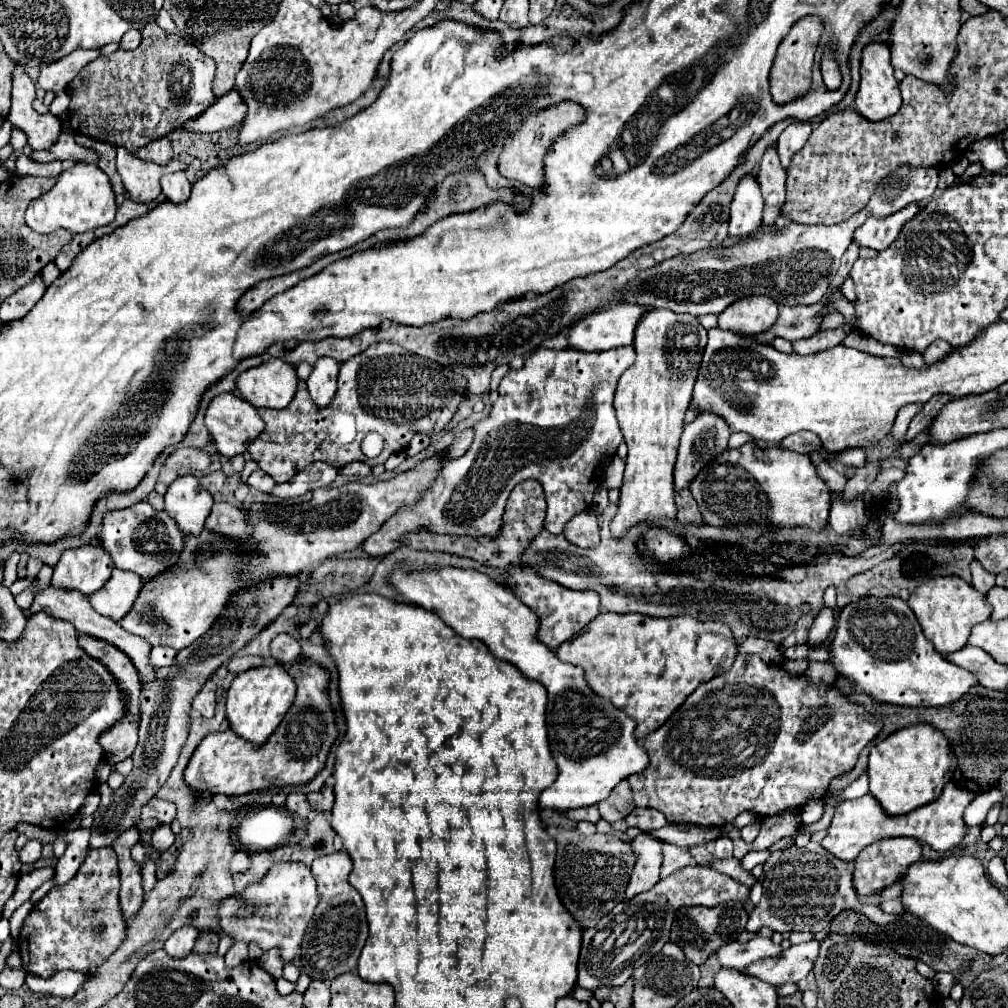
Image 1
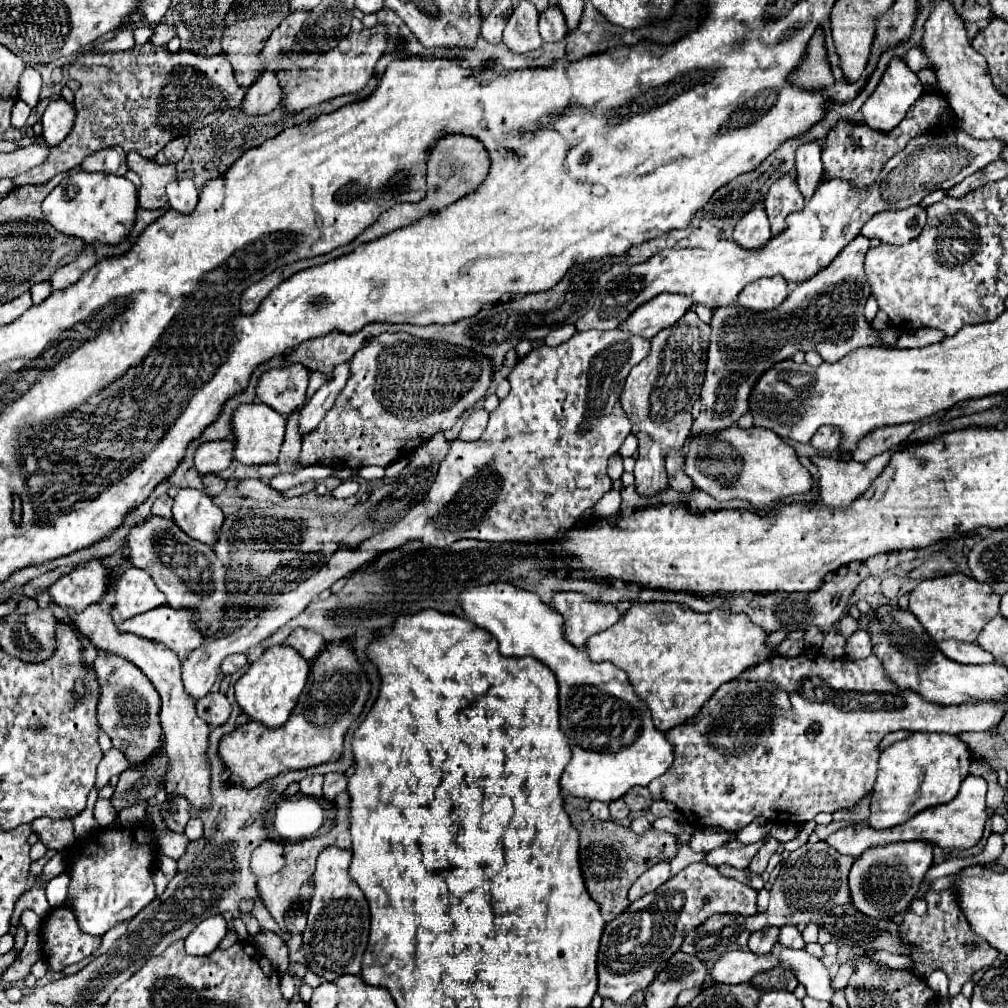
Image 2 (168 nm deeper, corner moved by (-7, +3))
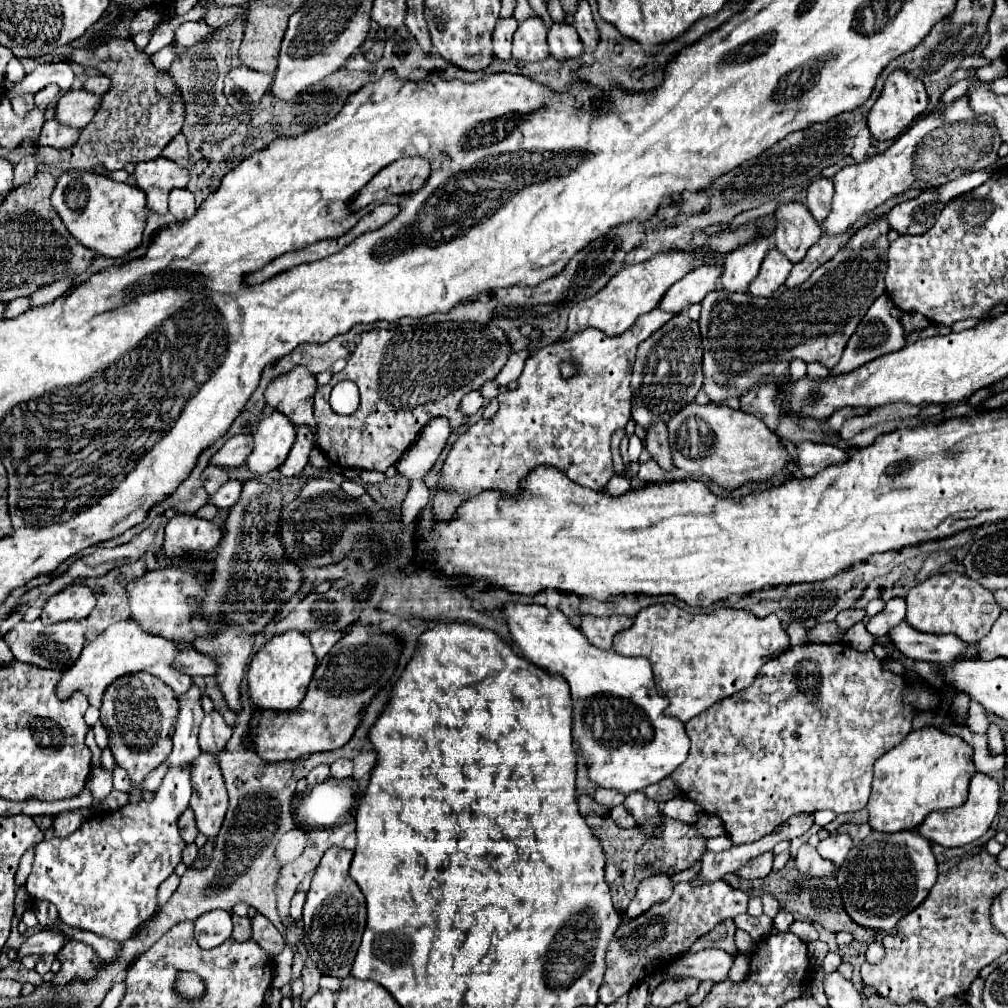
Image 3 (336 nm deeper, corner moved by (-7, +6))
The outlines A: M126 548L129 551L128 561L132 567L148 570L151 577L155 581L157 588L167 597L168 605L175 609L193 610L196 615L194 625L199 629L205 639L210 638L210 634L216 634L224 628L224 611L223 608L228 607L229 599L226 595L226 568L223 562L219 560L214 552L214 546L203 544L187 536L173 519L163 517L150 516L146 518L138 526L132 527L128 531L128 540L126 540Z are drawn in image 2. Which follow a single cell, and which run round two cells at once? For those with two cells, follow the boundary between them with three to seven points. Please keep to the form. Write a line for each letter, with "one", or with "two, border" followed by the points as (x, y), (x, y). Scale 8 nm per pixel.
A: one

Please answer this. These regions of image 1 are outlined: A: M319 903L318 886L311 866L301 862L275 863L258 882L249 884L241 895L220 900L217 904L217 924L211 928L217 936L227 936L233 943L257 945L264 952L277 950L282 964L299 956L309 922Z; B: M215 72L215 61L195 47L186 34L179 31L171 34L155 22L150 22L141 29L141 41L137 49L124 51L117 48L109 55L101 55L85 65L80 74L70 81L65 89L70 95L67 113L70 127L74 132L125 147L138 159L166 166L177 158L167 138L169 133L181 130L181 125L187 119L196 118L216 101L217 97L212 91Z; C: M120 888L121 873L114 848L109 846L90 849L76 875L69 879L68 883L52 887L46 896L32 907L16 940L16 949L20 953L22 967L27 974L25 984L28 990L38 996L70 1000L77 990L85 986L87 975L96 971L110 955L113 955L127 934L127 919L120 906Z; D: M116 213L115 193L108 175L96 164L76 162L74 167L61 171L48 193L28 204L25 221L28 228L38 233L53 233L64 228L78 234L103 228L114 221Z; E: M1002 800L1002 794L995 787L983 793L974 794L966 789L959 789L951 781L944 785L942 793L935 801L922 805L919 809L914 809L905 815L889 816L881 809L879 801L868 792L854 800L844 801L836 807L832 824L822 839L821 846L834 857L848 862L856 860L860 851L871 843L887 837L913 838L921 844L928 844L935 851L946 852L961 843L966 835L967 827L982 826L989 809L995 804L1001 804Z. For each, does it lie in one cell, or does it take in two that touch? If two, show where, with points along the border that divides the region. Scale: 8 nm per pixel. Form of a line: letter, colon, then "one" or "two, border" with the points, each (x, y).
A: one
B: two, border (166, 136), (150, 140), (140, 146), (135, 153)
C: two, border (27, 974), (46, 977), (58, 970), (70, 969), (81, 971), (86, 976)
D: one
E: two, border (977, 794), (962, 813), (963, 822), (967, 826)

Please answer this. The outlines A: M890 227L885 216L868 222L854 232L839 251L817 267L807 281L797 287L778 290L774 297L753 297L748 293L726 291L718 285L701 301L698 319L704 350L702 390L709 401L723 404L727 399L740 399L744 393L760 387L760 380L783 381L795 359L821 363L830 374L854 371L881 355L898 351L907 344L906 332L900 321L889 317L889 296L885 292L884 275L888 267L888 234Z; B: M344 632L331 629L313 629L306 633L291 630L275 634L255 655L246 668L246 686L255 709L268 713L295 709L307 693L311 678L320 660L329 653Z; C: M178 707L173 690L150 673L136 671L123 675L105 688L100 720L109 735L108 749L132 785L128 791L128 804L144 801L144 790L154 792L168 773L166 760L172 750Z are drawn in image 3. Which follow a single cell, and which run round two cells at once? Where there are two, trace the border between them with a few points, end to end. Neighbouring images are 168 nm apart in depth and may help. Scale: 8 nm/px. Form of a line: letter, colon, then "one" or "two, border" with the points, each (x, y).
A: two, border (885, 294), (881, 294), (868, 307), (832, 370)
B: two, border (307, 634), (306, 637), (315, 656), (319, 660)
C: two, border (165, 762), (161, 762), (144, 779), (141, 784), (144, 789)

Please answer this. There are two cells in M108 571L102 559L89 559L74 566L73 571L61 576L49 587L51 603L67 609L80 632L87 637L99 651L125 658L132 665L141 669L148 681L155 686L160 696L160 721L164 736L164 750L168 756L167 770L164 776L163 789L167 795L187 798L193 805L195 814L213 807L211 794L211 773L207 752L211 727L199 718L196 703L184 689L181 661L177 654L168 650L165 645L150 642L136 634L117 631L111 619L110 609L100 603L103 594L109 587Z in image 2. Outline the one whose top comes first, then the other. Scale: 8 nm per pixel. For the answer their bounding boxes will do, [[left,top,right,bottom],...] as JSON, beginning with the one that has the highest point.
[[49,559,110,612],[68,603,213,814]]

